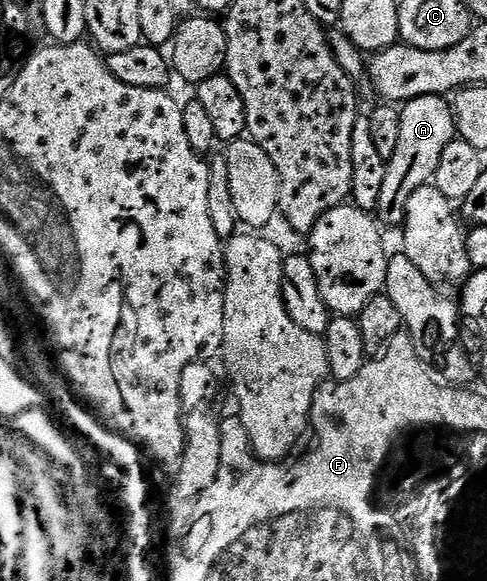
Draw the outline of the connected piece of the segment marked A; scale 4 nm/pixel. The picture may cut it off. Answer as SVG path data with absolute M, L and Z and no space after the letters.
M438 94L414 98L411 102L402 103L401 140L397 140L397 152L387 163L385 184L381 187L381 200L377 211L384 223L395 228L402 227L407 221L407 205L409 196L417 192L417 188L428 185L437 172L437 164L441 164L441 152L447 145L455 141L455 112L452 103Z

